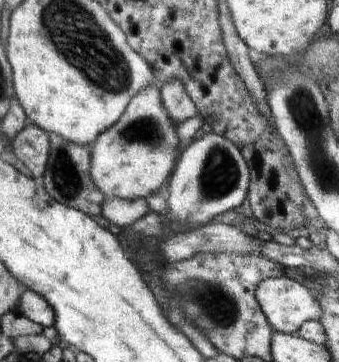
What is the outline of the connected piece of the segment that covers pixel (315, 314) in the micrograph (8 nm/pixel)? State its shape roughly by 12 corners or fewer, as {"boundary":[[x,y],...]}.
{"boundary":[[285,275],[255,299],[273,332],[296,335],[319,321],[314,292]]}

